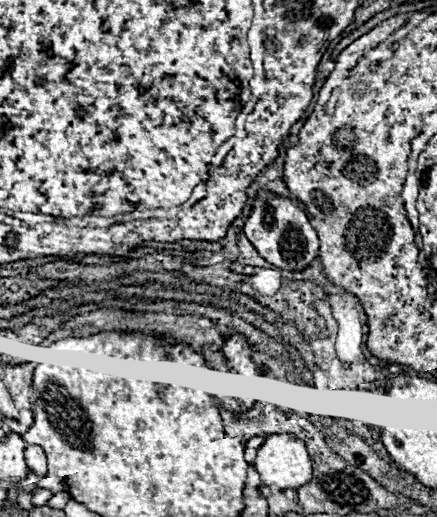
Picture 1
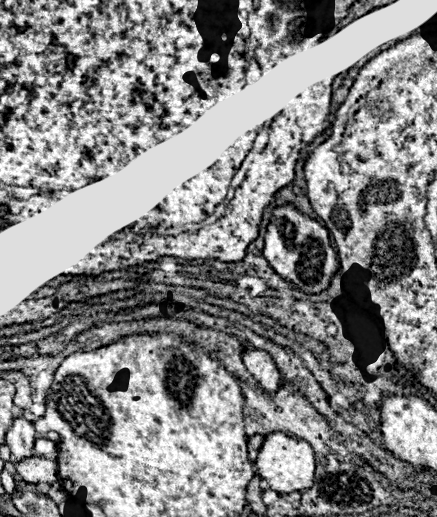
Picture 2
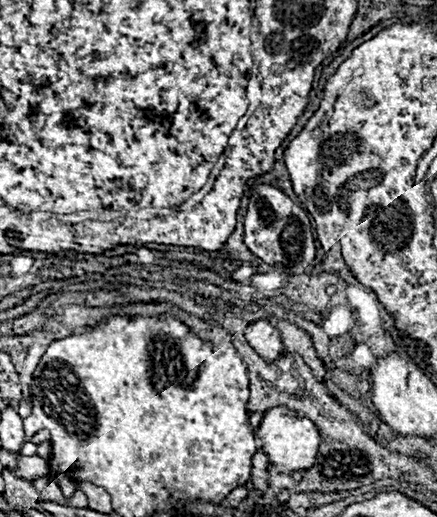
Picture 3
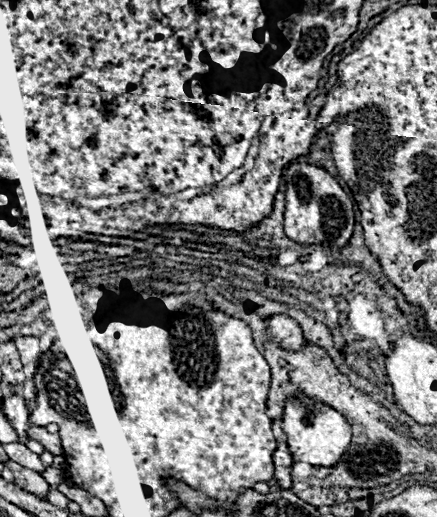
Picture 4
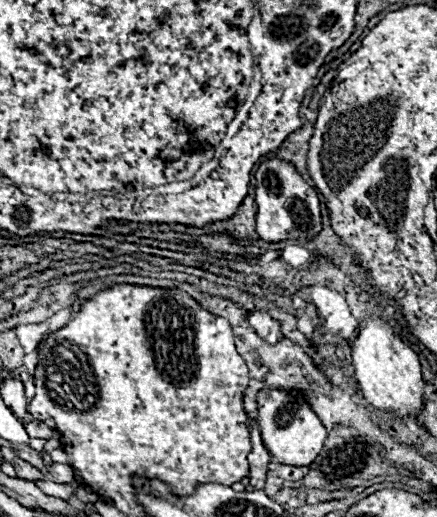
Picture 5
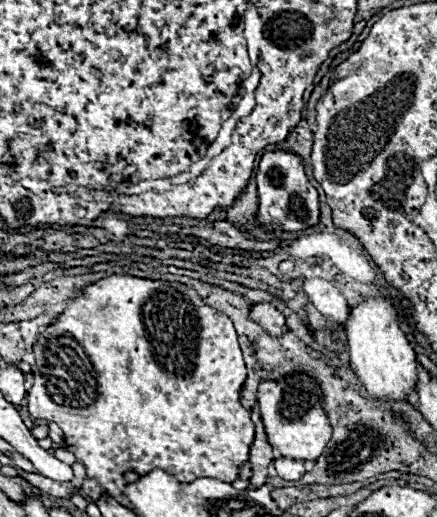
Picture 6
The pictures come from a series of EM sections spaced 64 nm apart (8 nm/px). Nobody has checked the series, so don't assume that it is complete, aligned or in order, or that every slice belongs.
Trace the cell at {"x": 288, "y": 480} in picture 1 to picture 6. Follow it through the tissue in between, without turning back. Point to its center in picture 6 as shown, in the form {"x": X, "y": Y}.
{"x": 296, "y": 424}

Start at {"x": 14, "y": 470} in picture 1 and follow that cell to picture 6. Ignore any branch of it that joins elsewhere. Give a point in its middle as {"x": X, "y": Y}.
{"x": 10, "y": 381}

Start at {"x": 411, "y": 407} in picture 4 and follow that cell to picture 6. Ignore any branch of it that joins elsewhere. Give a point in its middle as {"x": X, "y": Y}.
{"x": 380, "y": 353}

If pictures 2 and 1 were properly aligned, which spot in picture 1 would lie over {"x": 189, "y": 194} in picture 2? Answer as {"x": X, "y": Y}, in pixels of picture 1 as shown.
{"x": 168, "y": 169}

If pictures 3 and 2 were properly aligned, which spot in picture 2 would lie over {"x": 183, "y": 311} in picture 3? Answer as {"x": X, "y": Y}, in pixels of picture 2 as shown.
{"x": 197, "y": 313}

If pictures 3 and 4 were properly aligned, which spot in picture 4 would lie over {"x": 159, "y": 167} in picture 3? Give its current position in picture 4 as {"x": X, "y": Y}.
{"x": 198, "y": 154}

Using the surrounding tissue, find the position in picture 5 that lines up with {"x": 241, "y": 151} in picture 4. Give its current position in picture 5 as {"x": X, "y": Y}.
{"x": 210, "y": 156}

